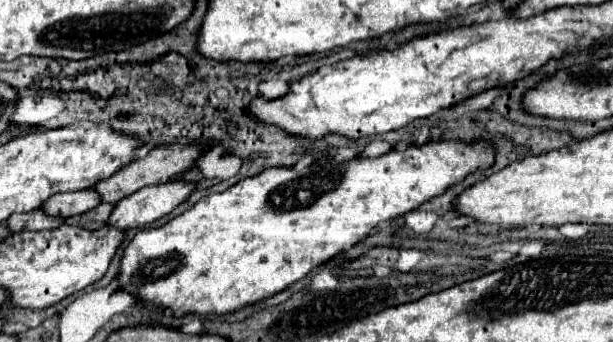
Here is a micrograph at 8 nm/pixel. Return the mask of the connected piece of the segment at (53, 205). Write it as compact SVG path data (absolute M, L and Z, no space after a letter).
M89 188L89 190L79 190L79 192L67 192L67 194L55 194L49 200L45 200L45 204L41 206L41 210L47 216L75 216L75 214L83 214L87 212L91 206L99 204L99 196Z

